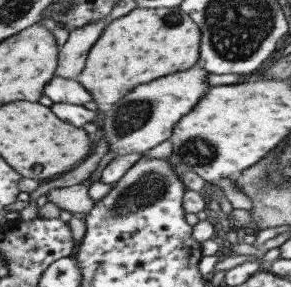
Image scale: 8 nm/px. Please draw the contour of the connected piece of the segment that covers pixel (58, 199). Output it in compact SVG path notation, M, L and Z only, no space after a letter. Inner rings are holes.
M70 185L70 187L58 187L50 189L46 193L47 201L52 201L60 210L69 211L72 215L82 216L90 211L96 200L92 200L87 194L88 187Z

